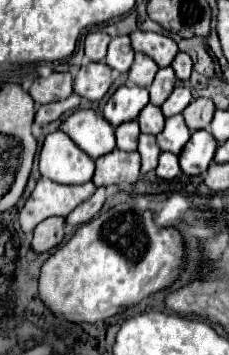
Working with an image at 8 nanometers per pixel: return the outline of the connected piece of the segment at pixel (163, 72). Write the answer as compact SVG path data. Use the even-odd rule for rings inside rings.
M172 67L160 69L160 71L156 73L152 85L150 85L150 103L152 103L152 105L162 105L162 103L170 97L174 85L176 85L174 69L172 69Z

